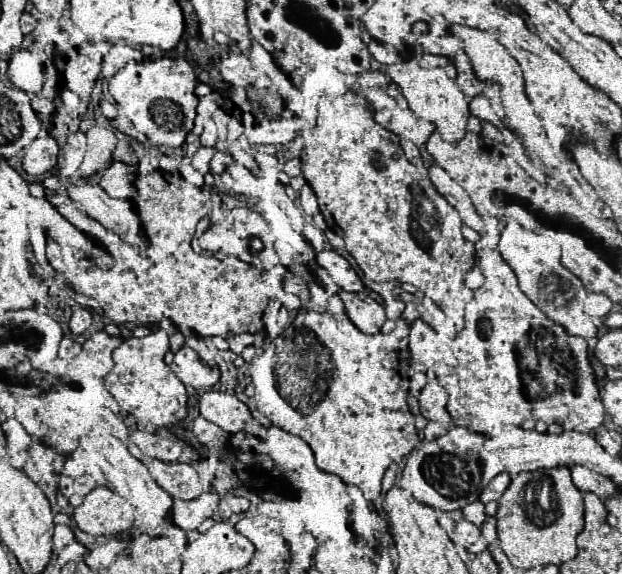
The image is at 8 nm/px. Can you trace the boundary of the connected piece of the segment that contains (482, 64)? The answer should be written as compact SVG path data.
M450 26L450 32L456 34L458 38L462 38L462 42L466 44L464 46L464 52L468 54L470 58L470 64L472 64L472 72L480 78L480 80L490 80L494 78L498 82L498 86L502 88L502 110L504 110L504 122L506 122L506 128L516 134L526 152L530 154L530 158L538 160L540 164L544 166L550 166L550 168L556 168L560 166L560 158L554 154L552 146L550 146L550 140L546 136L546 130L540 126L538 122L538 116L534 112L534 108L530 106L528 98L526 98L526 90L524 90L524 80L522 80L522 70L518 66L518 62L506 52L506 48L488 32L484 30L476 30L476 28L458 28L458 26Z

